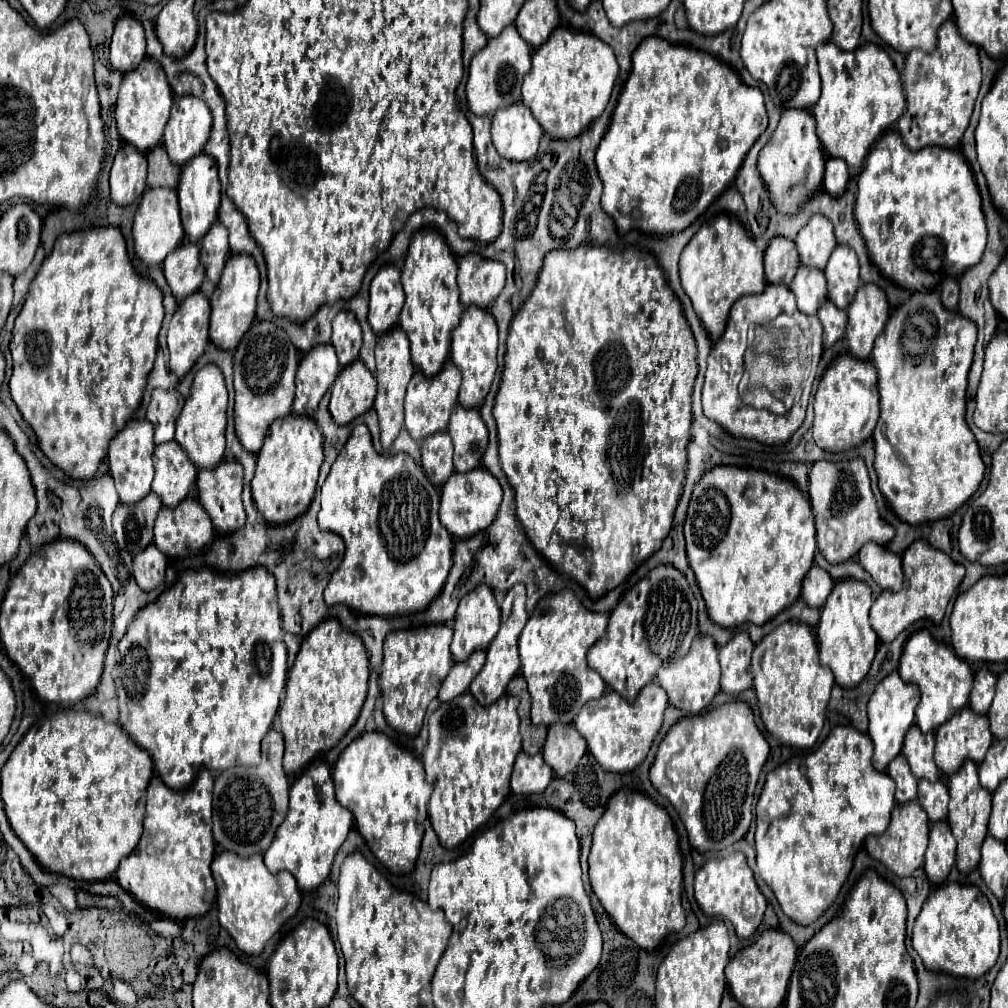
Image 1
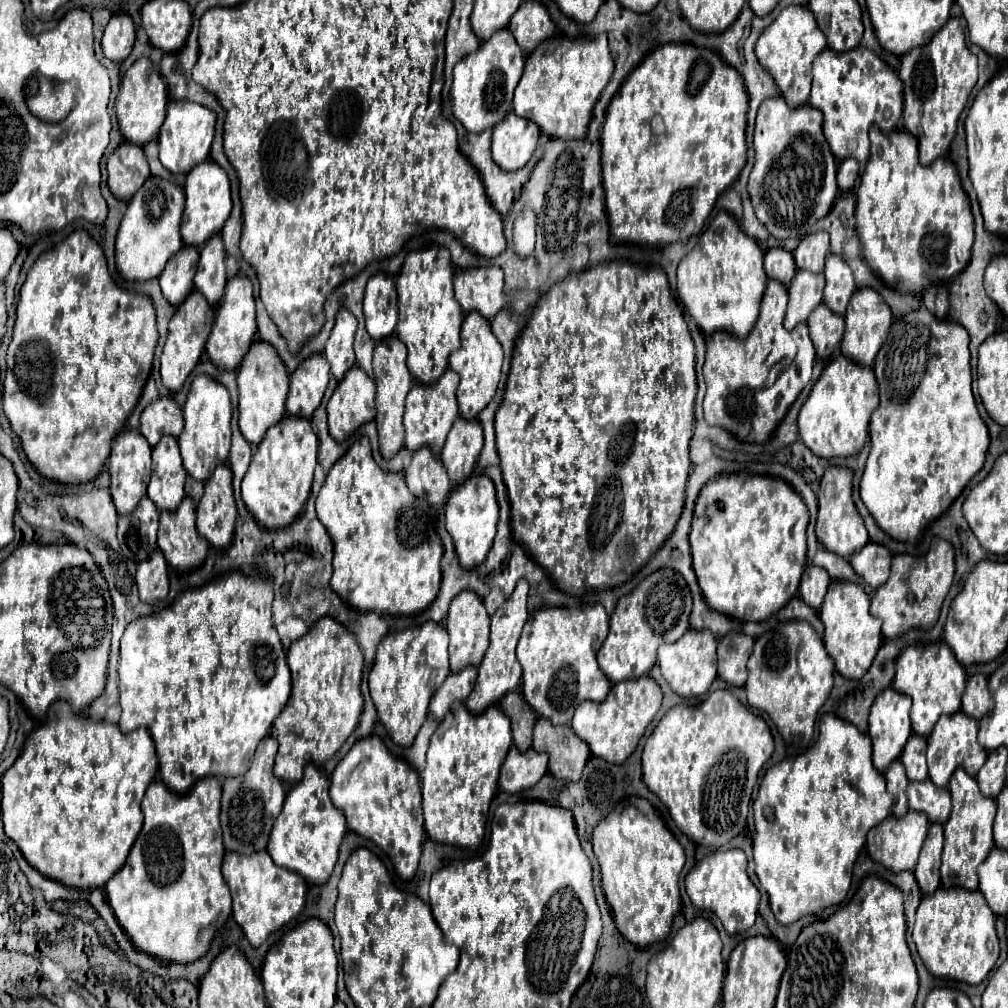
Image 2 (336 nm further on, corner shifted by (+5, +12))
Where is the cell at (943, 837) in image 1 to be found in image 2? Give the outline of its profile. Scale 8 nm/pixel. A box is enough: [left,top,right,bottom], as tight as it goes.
[914,824,944,894]

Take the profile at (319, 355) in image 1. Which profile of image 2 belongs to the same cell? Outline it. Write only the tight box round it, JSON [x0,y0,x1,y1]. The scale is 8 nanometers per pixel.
[286,354,330,418]

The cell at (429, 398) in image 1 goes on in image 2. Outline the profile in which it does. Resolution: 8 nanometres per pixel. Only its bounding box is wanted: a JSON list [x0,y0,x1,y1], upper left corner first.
[404,368,458,456]

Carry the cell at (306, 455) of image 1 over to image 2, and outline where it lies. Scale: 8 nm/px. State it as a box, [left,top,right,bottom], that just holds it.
[242,416,318,530]

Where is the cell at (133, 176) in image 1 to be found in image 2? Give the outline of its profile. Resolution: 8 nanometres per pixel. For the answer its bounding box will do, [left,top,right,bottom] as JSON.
[108,142,150,200]

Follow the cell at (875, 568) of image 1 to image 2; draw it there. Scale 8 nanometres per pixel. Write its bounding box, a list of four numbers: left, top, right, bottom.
[850,542,892,588]

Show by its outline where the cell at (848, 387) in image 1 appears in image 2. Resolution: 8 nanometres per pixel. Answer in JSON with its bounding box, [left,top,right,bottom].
[798,356,878,458]

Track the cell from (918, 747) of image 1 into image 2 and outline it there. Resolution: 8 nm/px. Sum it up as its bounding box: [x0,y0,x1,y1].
[900,734,928,780]

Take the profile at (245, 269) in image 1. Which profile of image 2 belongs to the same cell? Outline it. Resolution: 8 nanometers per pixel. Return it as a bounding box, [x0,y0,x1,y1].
[206,274,256,370]

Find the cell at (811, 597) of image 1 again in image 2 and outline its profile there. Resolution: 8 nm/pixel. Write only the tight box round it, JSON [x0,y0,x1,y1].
[800,564,830,610]

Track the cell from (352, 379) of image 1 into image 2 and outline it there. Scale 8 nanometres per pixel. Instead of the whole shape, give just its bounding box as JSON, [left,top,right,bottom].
[326,366,374,440]

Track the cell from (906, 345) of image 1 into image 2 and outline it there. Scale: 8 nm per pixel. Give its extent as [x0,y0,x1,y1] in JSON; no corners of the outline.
[860,308,990,542]

